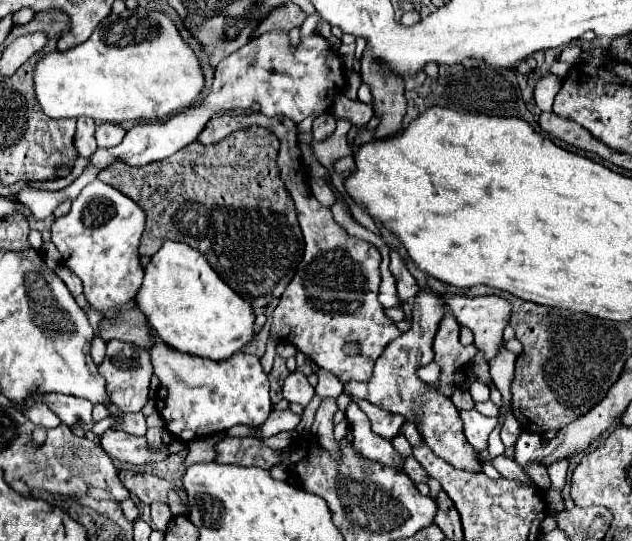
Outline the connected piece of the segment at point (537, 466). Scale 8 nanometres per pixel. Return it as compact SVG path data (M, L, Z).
M532 462L525 468L525 472L528 472L536 484L540 484L540 488L546 492L548 486L550 486L550 478L548 478L547 468L542 466L539 462Z

